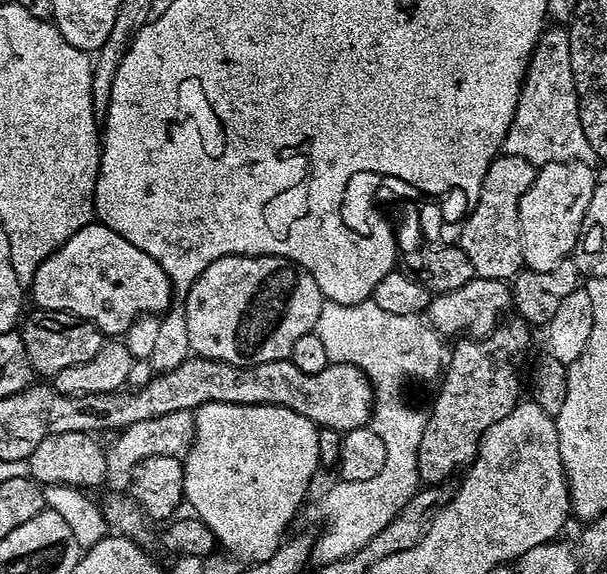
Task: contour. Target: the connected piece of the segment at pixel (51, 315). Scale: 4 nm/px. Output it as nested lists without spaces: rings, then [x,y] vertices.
[[[36,308],[30,312],[22,318],[21,332],[29,363],[38,376],[39,373],[43,376],[40,378],[54,379],[57,371],[65,371],[65,367],[77,367],[77,363],[93,359],[93,355],[97,355],[97,351],[101,351],[105,344],[105,334],[97,326],[74,317],[72,313]]]

